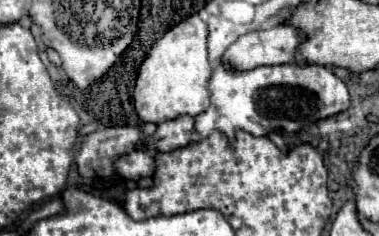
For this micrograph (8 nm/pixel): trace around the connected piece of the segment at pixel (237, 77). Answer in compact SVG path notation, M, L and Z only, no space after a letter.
M218 64L210 78L212 104L206 112L194 118L194 130L206 138L214 130L222 132L230 142L236 140L236 130L246 130L254 136L270 132L300 132L312 122L348 110L350 94L346 84L326 66L260 66L248 72L232 72L226 64Z

